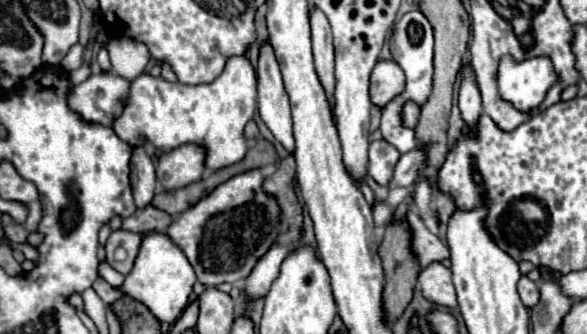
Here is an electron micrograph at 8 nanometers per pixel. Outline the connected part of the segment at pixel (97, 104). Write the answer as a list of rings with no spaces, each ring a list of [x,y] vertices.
[[[108,72],[92,74],[86,82],[82,82],[80,86],[74,86],[70,90],[68,106],[70,106],[70,110],[74,110],[86,122],[94,122],[94,124],[102,124],[102,126],[112,126],[116,116],[122,114],[122,110],[126,106],[128,90],[130,90],[130,82],[120,78],[120,76],[110,76]]]

